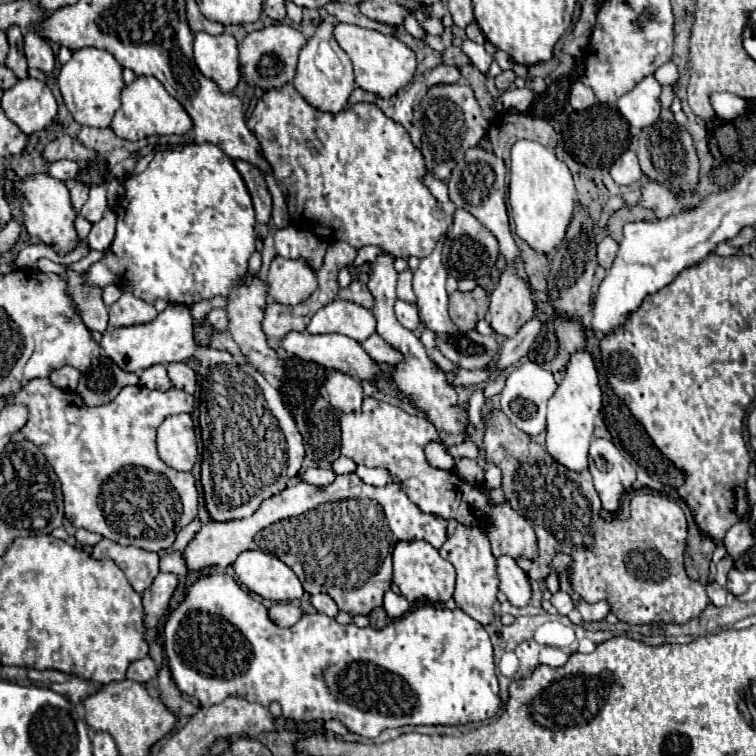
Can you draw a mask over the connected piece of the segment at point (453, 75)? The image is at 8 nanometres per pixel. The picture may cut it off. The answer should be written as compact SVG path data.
M439 65L431 71L431 75L427 77L427 87L435 87L439 83L457 83L461 79L459 69L457 67L447 67L447 65Z

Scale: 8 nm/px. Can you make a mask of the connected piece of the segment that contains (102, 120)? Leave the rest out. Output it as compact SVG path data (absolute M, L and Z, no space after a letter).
M95 47L79 49L79 51L73 51L73 57L61 67L57 85L69 113L79 125L109 127L115 111L121 107L121 91L125 87L123 67L109 51L95 49Z

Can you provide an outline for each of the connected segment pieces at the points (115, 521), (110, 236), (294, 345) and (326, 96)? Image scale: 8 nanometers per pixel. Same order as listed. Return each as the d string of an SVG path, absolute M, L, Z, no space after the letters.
M49 377L45 379L31 379L27 385L21 387L21 391L17 393L11 393L7 397L7 403L9 405L25 405L29 409L29 419L27 423L15 431L11 435L11 441L21 441L21 439L27 439L31 443L39 443L39 449L43 451L43 455L47 457L47 461L53 465L59 481L61 481L61 489L63 489L63 497L65 497L65 517L79 529L87 529L91 533L99 533L119 545L135 545L135 547L143 547L147 551L161 551L161 549L169 549L175 539L177 539L177 533L181 527L185 527L187 523L191 523L195 517L197 517L197 509L199 509L199 491L197 491L197 485L195 485L195 477L191 473L183 473L183 471L175 471L171 469L165 461L161 461L159 453L157 453L157 443L155 443L155 431L157 427L161 425L161 421L167 417L167 415L175 415L175 413L183 413L183 411L191 411L189 407L195 407L195 397L193 395L187 395L185 391L179 391L179 389L171 389L171 391L157 391L147 389L147 387L125 387L111 403L107 405L101 405L101 407L89 407L85 405L83 397L77 393L77 391L69 391L69 389L59 389L55 387Z
M111 209L105 211L103 219L93 225L89 237L87 237L87 247L89 251L105 251L111 241L115 239L115 213Z
M291 331L291 335L287 335L283 339L283 347L297 355L299 359L305 359L305 361L313 361L325 369L333 369L333 371L341 371L357 381L385 381L385 375L383 375L383 369L367 355L367 351L351 337L347 335L337 335L337 333L329 333L329 335L309 335L309 333L295 333Z
M325 19L315 35L305 43L305 47L299 53L299 65L297 65L297 75L293 79L293 87L297 89L297 93L315 109L319 111L327 111L327 113L337 113L347 105L347 99L351 95L351 91L355 89L355 81L353 81L353 67L349 57L345 55L345 51L337 45L335 37L333 37L333 29L335 29L337 21L329 21Z

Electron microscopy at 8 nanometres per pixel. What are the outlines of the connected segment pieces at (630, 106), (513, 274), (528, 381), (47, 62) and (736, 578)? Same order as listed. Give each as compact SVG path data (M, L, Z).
M649 75L643 81L639 81L631 91L627 91L617 101L617 107L631 127L643 129L655 123L655 119L659 119L661 113L659 95L661 95L661 85L653 75Z
M507 267L491 293L489 323L497 335L511 337L525 325L535 311L527 279L517 273L517 267Z
M523 361L513 369L513 373L505 381L505 387L501 391L501 411L509 417L513 425L517 425L527 435L539 435L545 429L547 401L555 393L555 387L557 383L551 371L541 369L533 361Z
M27 31L25 33L25 57L27 57L27 63L29 67L33 69L41 69L45 71L47 75L53 71L55 67L55 55L53 55L53 49L49 45L47 39L43 39L41 35L37 35L35 31Z
M731 569L729 575L727 575L727 589L733 593L733 595L741 595L747 591L747 583L745 583L745 577L741 571L737 569Z

